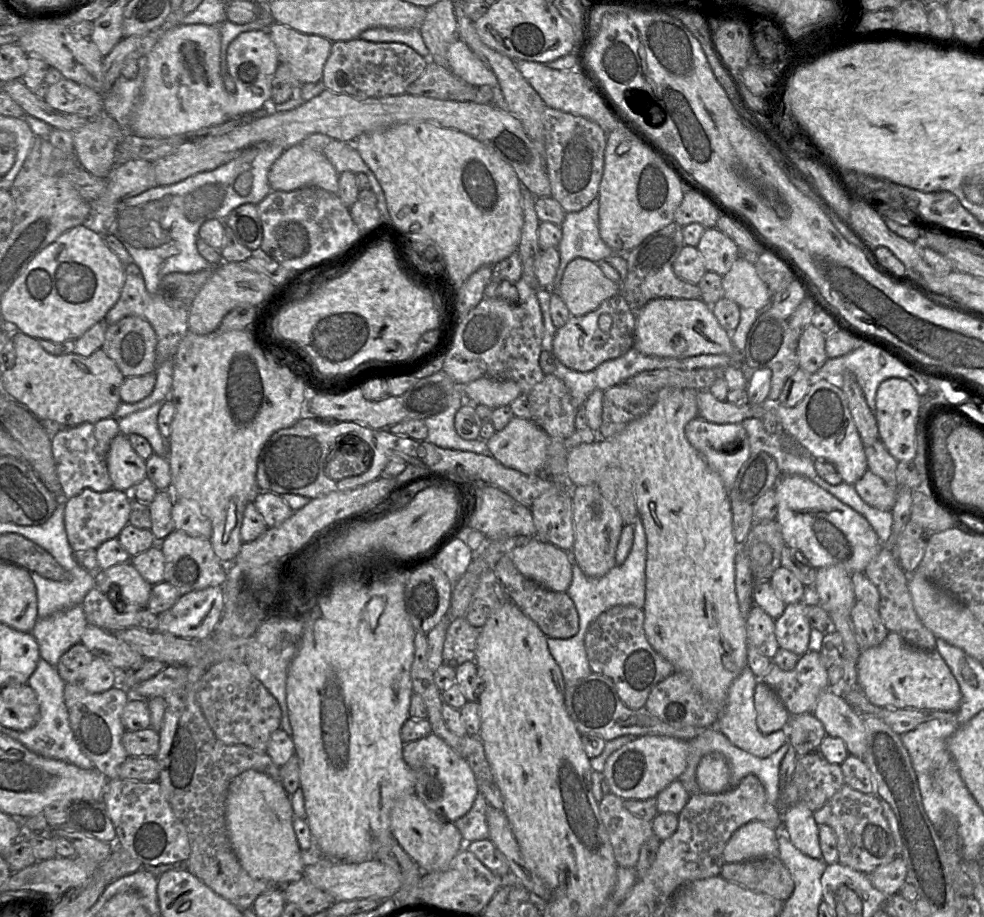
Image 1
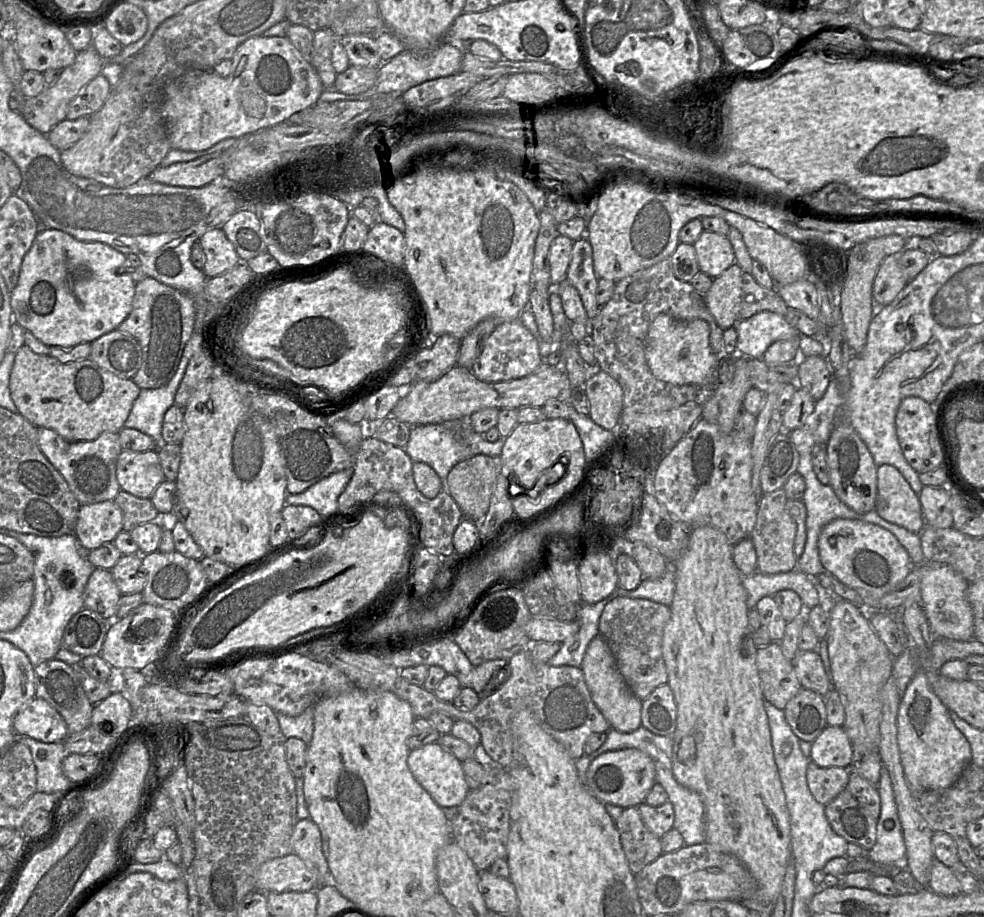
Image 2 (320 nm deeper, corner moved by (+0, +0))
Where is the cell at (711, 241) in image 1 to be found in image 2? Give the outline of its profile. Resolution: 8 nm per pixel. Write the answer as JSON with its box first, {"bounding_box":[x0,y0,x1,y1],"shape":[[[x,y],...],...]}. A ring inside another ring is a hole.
{"bounding_box":[693,230,735,278],"shape":[[[703,230],[693,246],[700,271],[711,278],[718,277],[735,263],[733,247],[727,236]]]}

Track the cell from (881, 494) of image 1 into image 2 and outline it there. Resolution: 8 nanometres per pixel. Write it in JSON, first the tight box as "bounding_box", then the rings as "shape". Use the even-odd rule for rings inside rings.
{"bounding_box":[874,464,925,534],"shape":[[[883,464],[877,468],[877,496],[874,510],[887,522],[920,534],[925,527],[919,496],[912,490],[897,468]]]}

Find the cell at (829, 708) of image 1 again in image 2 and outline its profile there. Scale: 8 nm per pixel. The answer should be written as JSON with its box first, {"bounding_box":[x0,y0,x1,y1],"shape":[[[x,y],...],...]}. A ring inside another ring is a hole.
{"bounding_box":[794,652,832,696],"shape":[[[798,652],[794,660],[794,668],[801,687],[821,696],[826,696],[832,689],[832,681],[828,679],[822,659],[817,652]]]}

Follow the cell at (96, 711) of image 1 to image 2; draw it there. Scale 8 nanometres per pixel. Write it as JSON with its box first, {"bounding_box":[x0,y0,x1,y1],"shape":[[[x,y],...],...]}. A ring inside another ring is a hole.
{"bounding_box":[34,659,94,734],"shape":[[[51,659],[34,668],[36,677],[36,697],[45,699],[66,722],[68,734],[77,733],[91,724],[94,705],[88,700],[74,668],[67,663]]]}

